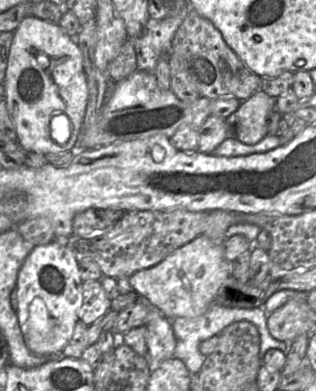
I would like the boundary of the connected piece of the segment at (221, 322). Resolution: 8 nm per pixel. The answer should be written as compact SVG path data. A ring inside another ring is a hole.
M213 303L209 307L209 309L200 316L192 317L192 318L188 318L188 317L174 318L171 320L174 335L176 338L176 346L173 353L173 357L181 360L191 374L198 373L207 357L204 354L202 354L199 350L199 346L201 342L217 335L228 325L238 321L248 321L257 327L257 330L260 335L259 357L261 362L265 353L272 348L279 349L287 355L287 353L290 350L288 344L285 341L280 341L275 339L268 330L267 320L271 313L272 312L266 310L264 305L258 308L245 309L245 308L236 308L236 307L226 307Z

